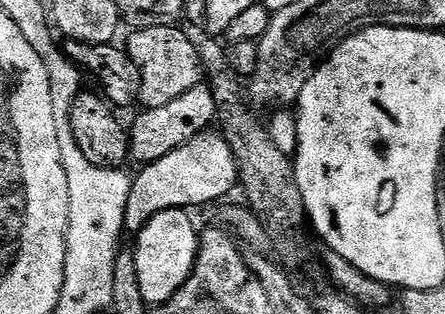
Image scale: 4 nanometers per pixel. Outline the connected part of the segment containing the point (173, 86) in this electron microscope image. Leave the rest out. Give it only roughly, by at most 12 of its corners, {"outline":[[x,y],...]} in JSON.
{"outline":[[175,25],[127,39],[144,108],[200,86],[199,51]]}

